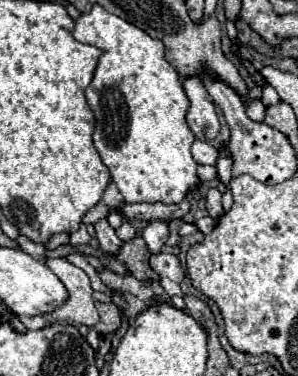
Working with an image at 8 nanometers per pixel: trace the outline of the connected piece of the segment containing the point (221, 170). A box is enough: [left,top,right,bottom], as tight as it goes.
[216,152,232,184]

